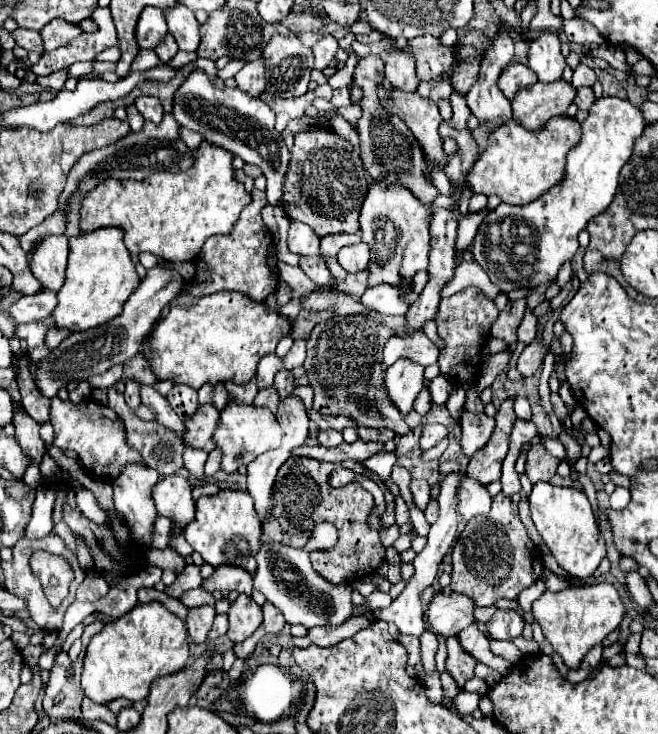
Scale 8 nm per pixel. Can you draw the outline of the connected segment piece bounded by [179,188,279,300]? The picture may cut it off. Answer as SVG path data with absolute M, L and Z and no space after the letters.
M253 190L253 202L247 210L243 210L239 222L233 232L227 236L211 236L201 248L201 256L195 258L195 276L191 282L183 282L179 294L197 294L207 296L221 290L247 290L249 298L265 300L271 292L275 292L279 276L277 276L277 254L271 232L267 230L261 210L267 204L265 192Z

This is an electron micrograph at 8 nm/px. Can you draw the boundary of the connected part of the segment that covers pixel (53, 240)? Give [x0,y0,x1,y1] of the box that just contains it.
[31,236,69,290]

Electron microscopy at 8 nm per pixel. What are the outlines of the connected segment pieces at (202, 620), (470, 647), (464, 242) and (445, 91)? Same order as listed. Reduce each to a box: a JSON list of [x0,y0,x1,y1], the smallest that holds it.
[[187,604,215,644],[459,622,511,676],[457,208,489,250],[419,78,451,102]]

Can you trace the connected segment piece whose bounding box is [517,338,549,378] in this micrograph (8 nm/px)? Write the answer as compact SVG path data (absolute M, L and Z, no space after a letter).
M535 338L535 340L533 340L529 346L525 346L525 350L521 352L521 356L519 356L519 360L517 360L517 370L519 370L525 378L533 376L533 374L539 370L539 366L543 364L547 352L549 352L549 350L547 350L545 342Z

